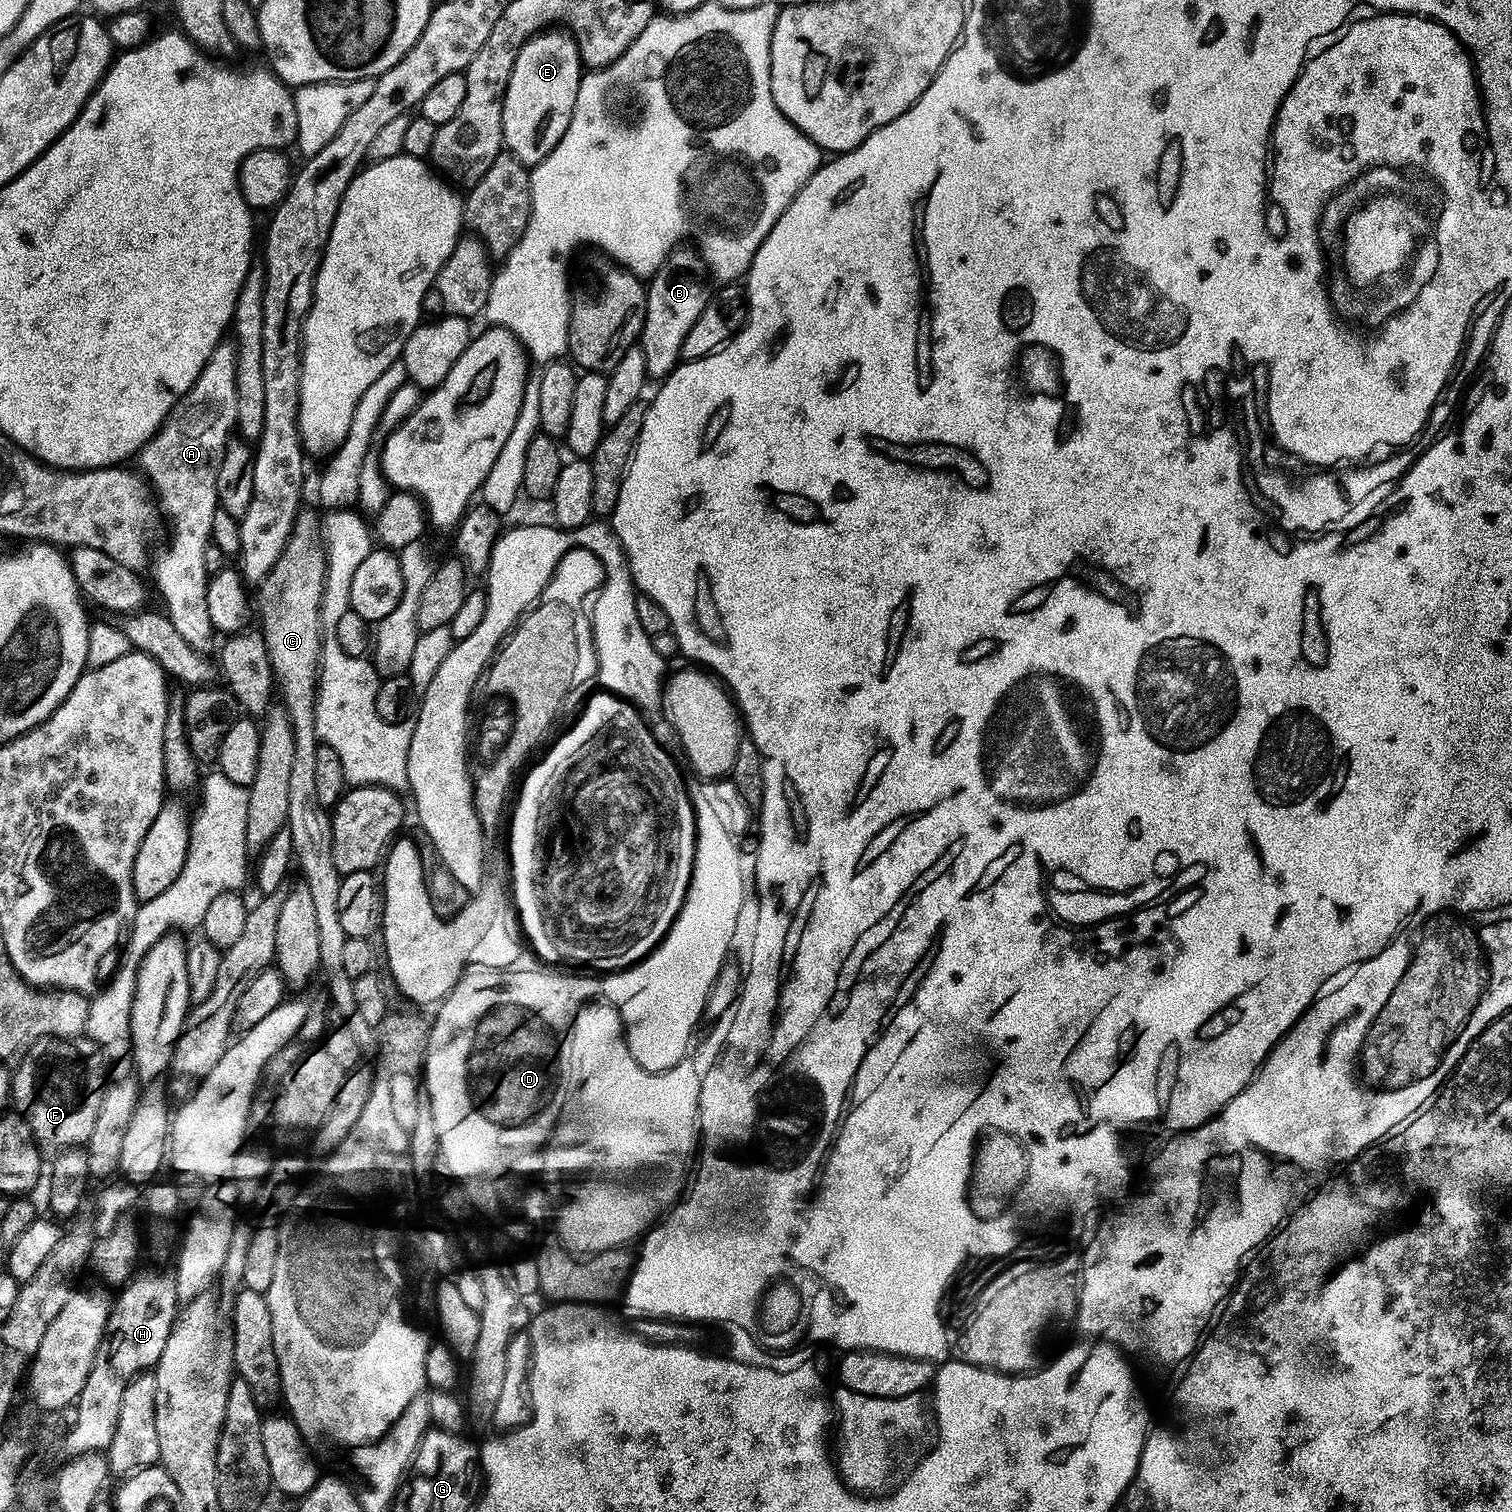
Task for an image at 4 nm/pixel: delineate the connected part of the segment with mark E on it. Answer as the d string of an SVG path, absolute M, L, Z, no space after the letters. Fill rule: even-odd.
M545 30L531 36L518 50L502 106L504 148L526 166L535 166L558 146L578 98L582 61L576 40L564 30Z

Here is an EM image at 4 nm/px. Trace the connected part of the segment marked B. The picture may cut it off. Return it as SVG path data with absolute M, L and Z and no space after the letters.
M680 246L673 251L670 257L671 266L665 266L651 277L650 283L647 285L648 301L646 302L646 318L644 319L644 329L640 331L638 347L644 351L646 358L646 370L649 377L663 378L670 375L677 364L681 363L680 351L682 350L682 342L686 338L686 334L690 330L690 326L694 326L694 322L698 322L698 314L702 314L702 310L708 304L710 295L709 289L704 289L703 276L706 276L706 265L699 251L684 248L688 246Z

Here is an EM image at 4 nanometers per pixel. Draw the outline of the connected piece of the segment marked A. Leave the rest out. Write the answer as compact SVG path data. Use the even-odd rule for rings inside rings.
M221 342L216 345L216 349L213 350L212 356L206 362L206 366L198 374L198 378L194 382L194 386L190 386L190 390L185 396L177 399L175 406L172 407L172 412L164 419L164 425L156 431L156 435L140 449L138 453L138 461L140 460L139 471L146 477L151 491L158 497L158 508L161 513L164 512L168 515L168 520L172 523L172 537L168 540L168 549L161 554L156 560L156 584L160 587L160 592L164 595L163 607L166 609L166 614L170 618L170 622L174 626L174 630L178 630L178 634L182 634L182 638L188 645L194 650L203 652L205 654L211 653L212 648L212 636L214 637L214 629L210 620L210 613L207 609L207 586L209 582L210 574L206 570L206 561L203 560L202 554L206 554L206 546L212 539L211 532L211 519L214 518L214 514L218 507L216 503L216 483L218 482L218 466L222 466L222 458L224 457L224 451L228 449L230 443L230 437L233 435L236 428L236 415L238 414L238 390L236 389L236 346L232 342Z

